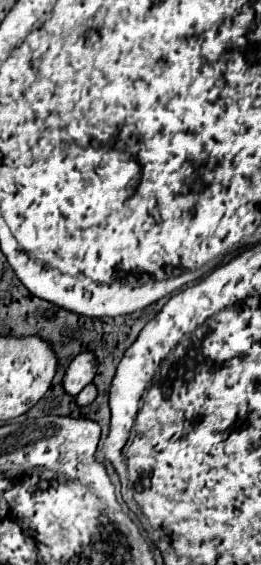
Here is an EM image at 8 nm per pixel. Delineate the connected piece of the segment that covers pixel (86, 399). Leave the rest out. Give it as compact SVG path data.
M89 384L89 386L85 386L83 392L75 398L75 402L77 402L79 408L83 408L83 406L89 406L89 404L95 400L95 396L97 396L97 388L95 388L93 384Z

